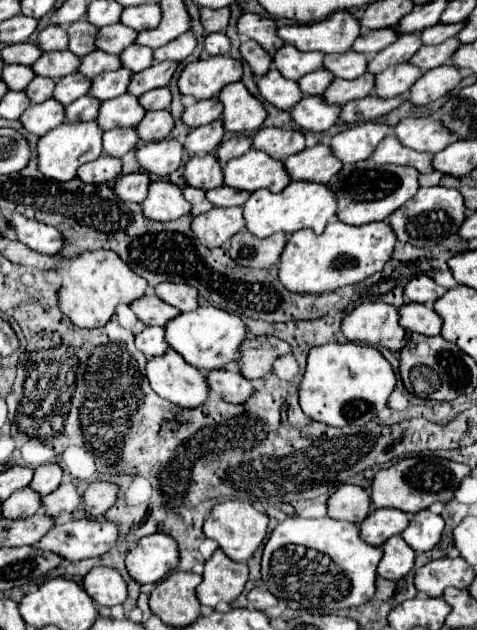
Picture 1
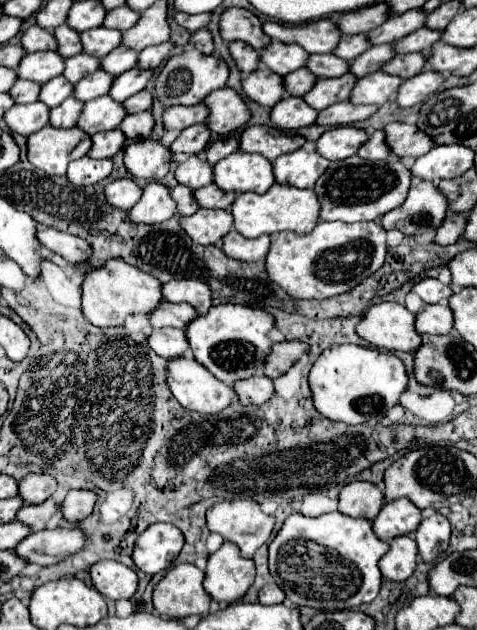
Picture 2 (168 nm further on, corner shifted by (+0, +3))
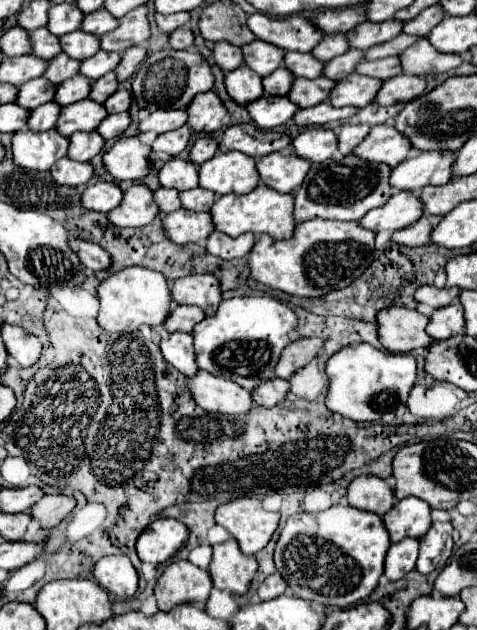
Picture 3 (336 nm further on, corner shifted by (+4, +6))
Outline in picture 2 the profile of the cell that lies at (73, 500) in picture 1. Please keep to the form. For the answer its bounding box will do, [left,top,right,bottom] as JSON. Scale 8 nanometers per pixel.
[17,498,61,532]

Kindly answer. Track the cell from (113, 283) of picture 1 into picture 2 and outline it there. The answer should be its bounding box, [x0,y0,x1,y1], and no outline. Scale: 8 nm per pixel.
[83,260,161,326]

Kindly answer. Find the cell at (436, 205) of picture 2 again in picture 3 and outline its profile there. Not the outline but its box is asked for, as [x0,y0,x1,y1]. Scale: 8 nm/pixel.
[359,191,423,233]

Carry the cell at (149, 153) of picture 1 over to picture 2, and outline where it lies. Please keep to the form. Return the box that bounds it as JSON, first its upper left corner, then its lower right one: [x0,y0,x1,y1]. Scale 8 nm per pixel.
[125,140,171,180]

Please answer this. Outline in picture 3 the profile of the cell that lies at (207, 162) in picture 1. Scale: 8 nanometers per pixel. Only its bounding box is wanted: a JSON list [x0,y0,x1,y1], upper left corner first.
[159,159,199,191]

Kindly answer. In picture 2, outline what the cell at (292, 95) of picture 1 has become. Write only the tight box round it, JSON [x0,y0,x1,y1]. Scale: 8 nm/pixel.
[241,66,285,108]

